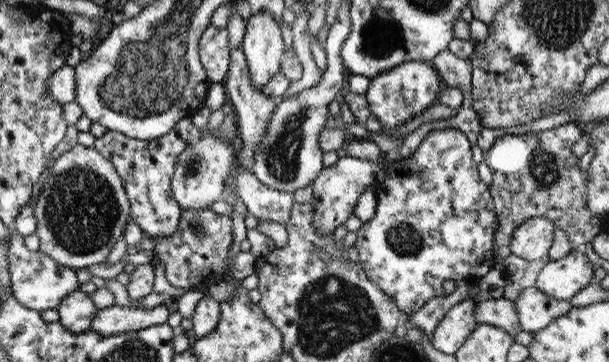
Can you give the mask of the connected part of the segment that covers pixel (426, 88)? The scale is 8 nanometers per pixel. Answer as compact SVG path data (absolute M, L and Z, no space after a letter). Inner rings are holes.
M414 61L402 63L372 78L365 96L370 104L370 110L382 122L382 127L387 132L393 131L397 125L431 107L442 88L439 74L430 63Z

